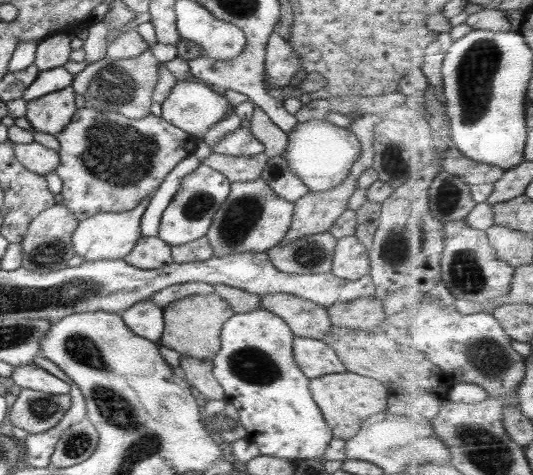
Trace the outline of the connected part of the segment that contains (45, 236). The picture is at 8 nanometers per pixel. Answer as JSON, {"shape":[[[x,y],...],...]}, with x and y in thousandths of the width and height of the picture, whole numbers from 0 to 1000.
{"shape":[[[103,429],[69,451],[66,459],[58,461],[51,493],[38,509],[45,537],[41,564],[62,573],[86,575],[128,562],[133,543],[143,535],[133,514],[133,493],[144,480],[148,465],[141,457],[141,448],[118,429]]]}

